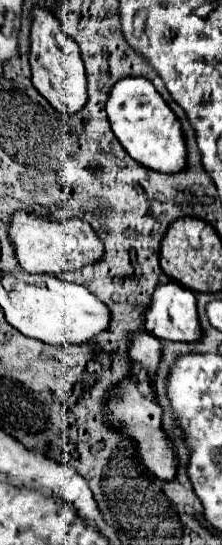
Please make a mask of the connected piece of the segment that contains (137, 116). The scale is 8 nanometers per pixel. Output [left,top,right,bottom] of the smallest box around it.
[106,79,186,173]

